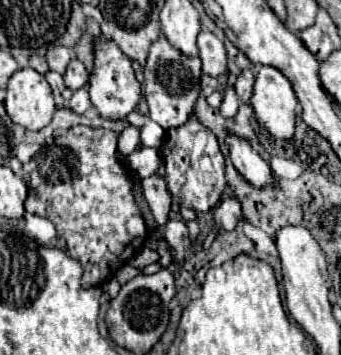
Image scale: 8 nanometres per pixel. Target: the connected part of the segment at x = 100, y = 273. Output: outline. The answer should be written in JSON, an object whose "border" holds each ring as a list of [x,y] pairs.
{"border":[[[75,126],[71,130],[67,130],[63,136],[55,138],[53,146],[45,146],[43,150],[39,150],[25,166],[23,166],[23,172],[25,172],[25,180],[27,180],[27,188],[29,188],[29,198],[27,198],[27,204],[25,204],[25,212],[29,214],[37,214],[41,218],[47,218],[55,224],[57,228],[57,236],[65,238],[67,240],[67,252],[71,258],[77,258],[85,272],[83,272],[83,288],[91,288],[91,286],[101,286],[105,284],[115,272],[117,268],[121,268],[123,264],[127,264],[145,244],[145,236],[147,236],[147,228],[145,228],[145,222],[143,222],[143,216],[141,216],[141,210],[135,202],[135,196],[133,196],[133,178],[129,174],[129,170],[125,168],[125,164],[121,160],[117,160],[117,132],[113,130],[93,130],[93,128],[87,128],[87,126]]]}

